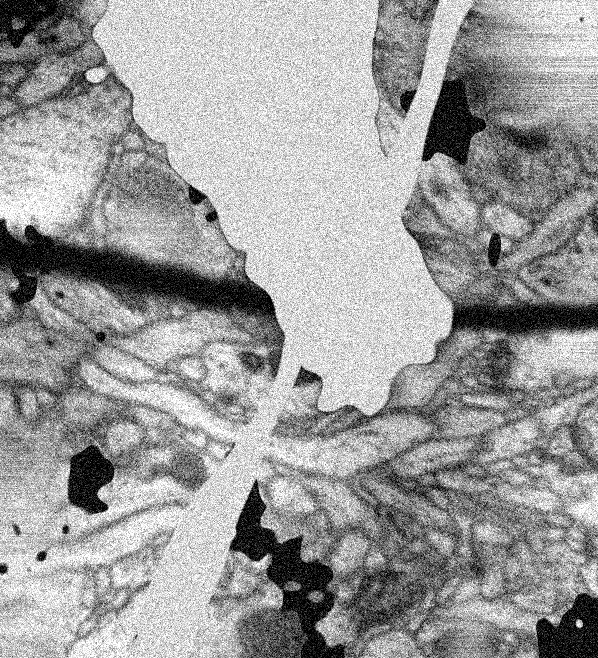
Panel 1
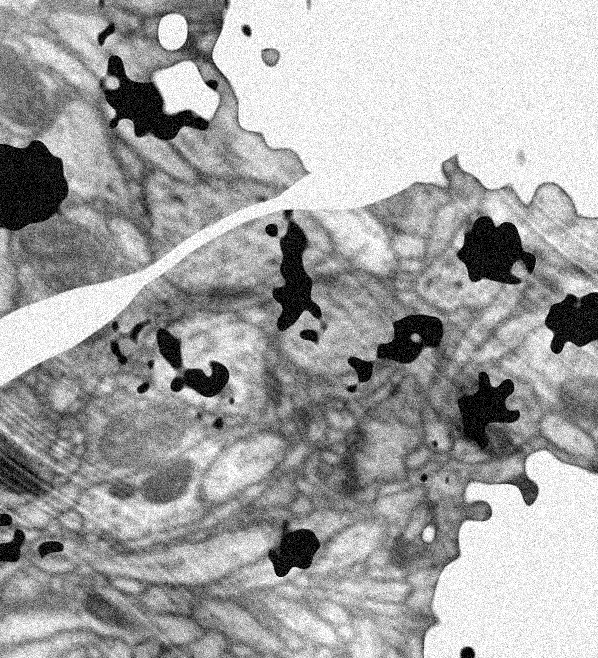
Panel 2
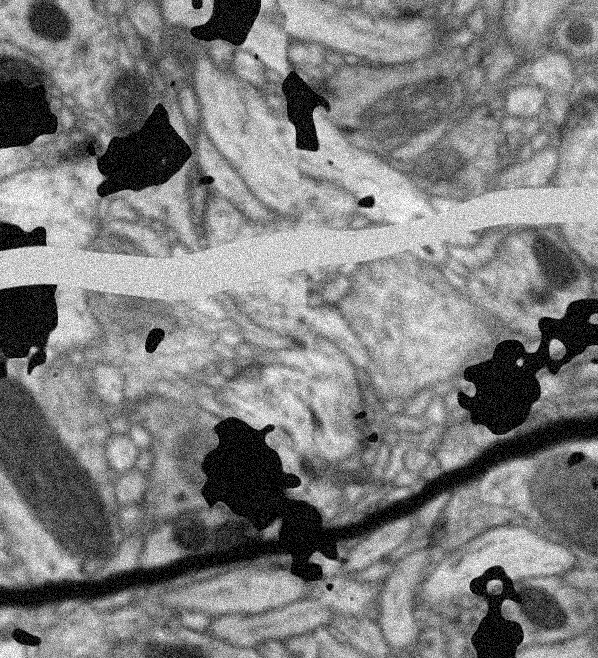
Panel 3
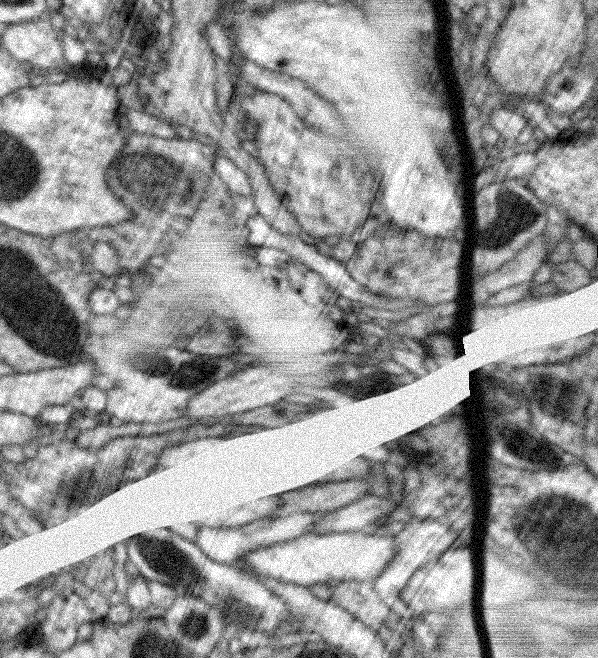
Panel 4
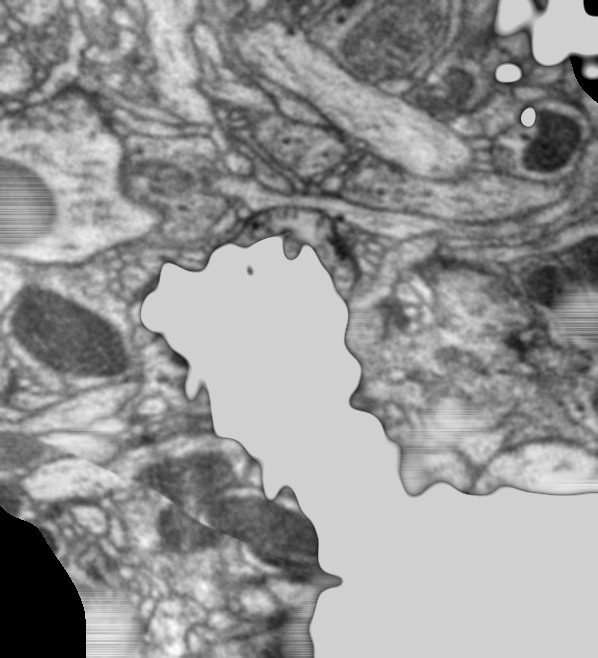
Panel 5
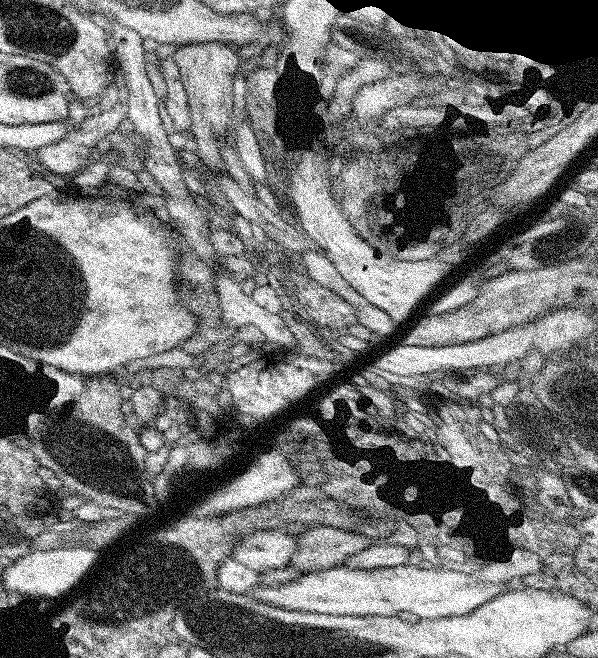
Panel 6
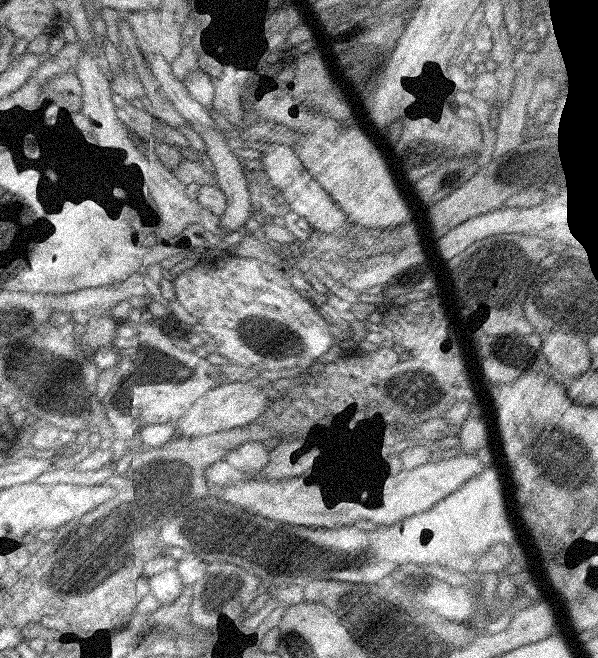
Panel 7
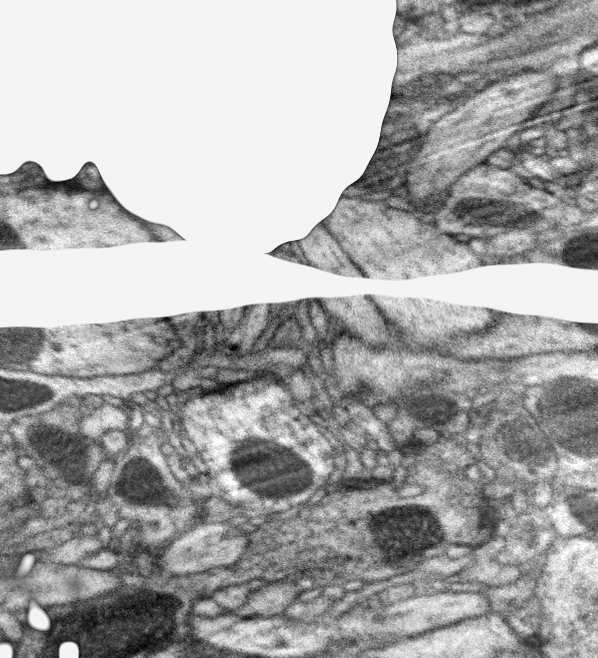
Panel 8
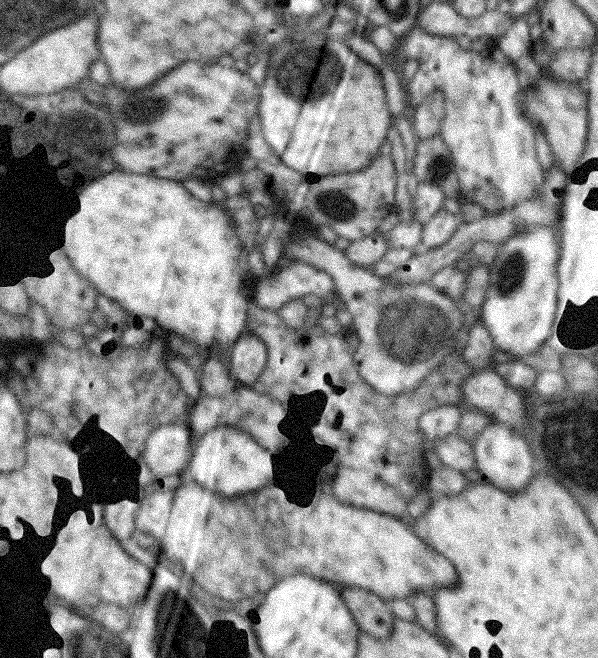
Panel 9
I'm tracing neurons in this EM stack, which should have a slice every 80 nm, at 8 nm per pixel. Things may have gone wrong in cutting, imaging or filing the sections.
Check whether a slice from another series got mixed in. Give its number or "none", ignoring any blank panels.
9

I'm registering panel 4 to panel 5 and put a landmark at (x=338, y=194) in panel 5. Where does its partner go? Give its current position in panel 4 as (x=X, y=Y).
(x=345, y=266)

